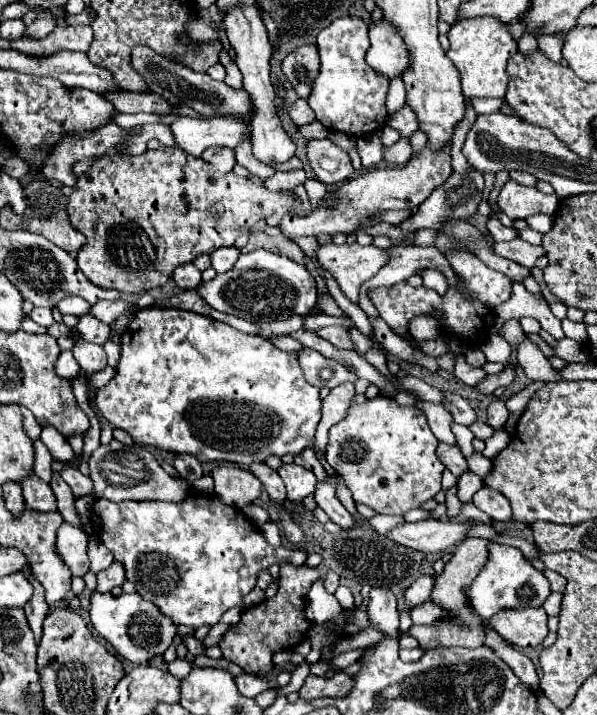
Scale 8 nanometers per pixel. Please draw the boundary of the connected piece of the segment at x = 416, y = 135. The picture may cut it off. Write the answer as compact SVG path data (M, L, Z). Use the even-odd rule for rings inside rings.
M417 130L412 134L409 140L412 145L411 158L415 158L417 153L426 145L427 135L424 132L421 132L421 130Z

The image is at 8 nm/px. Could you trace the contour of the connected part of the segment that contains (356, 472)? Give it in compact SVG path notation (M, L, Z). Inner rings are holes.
M377 396L365 404L351 404L347 416L331 426L325 458L331 468L343 476L357 504L367 504L379 514L403 516L407 510L419 508L423 502L435 498L435 494L441 490L441 472L445 466L435 454L437 446L439 440L429 430L427 418L419 408L399 406L393 398Z

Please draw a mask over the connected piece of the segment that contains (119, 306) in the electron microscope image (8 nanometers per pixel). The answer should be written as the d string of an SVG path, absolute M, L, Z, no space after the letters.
M101 300L101 302L97 302L90 309L92 316L108 325L115 322L115 318L119 318L123 312L131 312L131 304L127 304L125 300L117 300L117 302Z

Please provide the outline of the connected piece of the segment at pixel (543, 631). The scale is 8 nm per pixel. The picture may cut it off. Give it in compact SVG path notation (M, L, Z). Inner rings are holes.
M543 608L503 610L503 614L491 618L489 624L503 640L519 648L535 648L549 634L547 614Z

